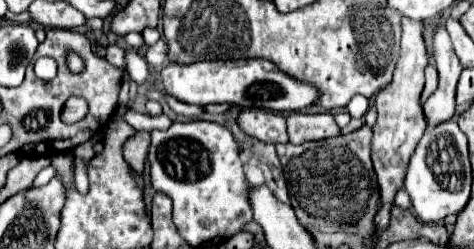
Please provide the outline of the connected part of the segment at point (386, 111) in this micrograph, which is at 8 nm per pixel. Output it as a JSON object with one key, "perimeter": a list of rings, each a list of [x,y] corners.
{"perimeter":[[[403,18],[401,56],[393,72],[393,82],[387,84],[375,98],[379,116],[373,126],[371,158],[373,158],[375,174],[379,180],[379,188],[381,188],[381,206],[375,218],[375,224],[379,228],[385,228],[389,224],[389,210],[391,210],[395,192],[397,188],[401,188],[401,182],[405,180],[405,166],[409,164],[413,146],[417,146],[417,142],[421,140],[427,128],[427,120],[425,120],[419,96],[421,96],[423,82],[425,82],[423,68],[429,64],[429,56],[427,56],[427,48],[425,48],[421,32],[423,32],[423,22],[409,22],[409,18]]]}

